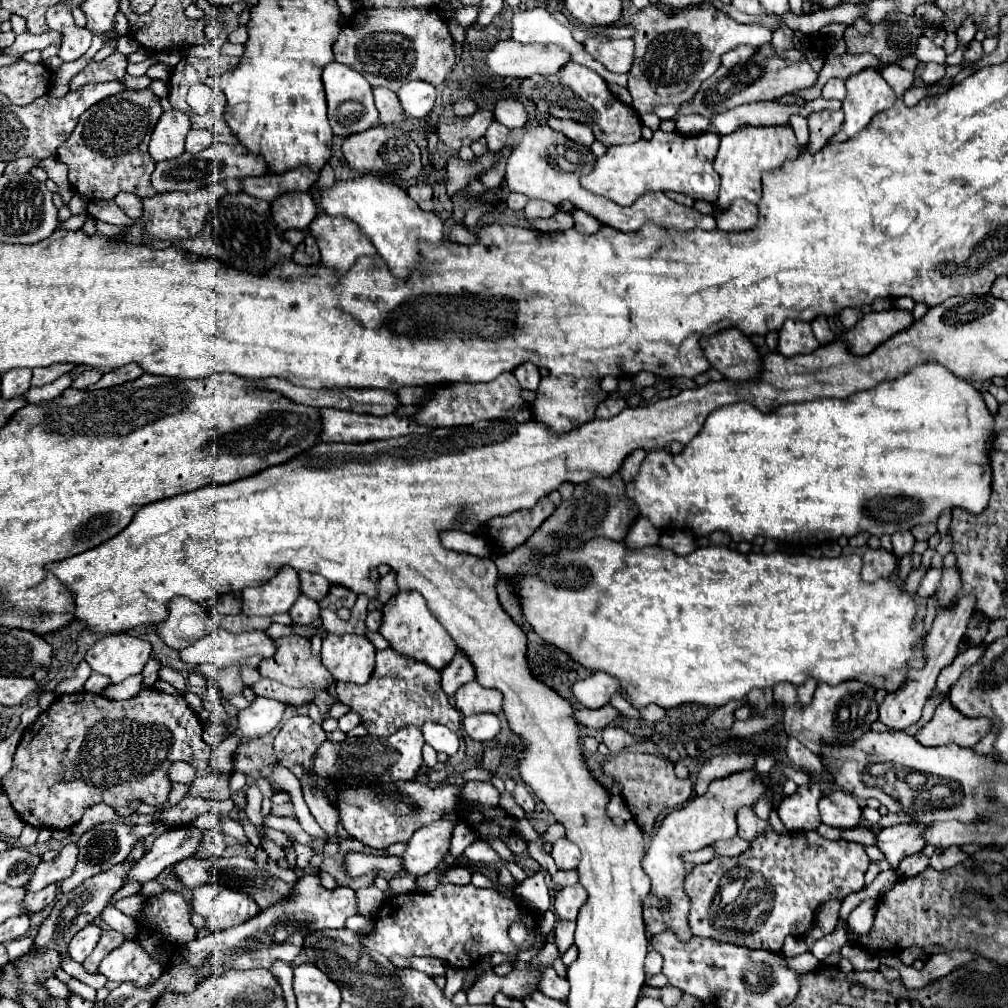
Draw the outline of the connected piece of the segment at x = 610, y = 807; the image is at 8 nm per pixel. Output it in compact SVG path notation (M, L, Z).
M611 795L611 800L607 804L607 814L610 818L620 817L625 822L633 819L632 814L629 812L625 801L620 795Z

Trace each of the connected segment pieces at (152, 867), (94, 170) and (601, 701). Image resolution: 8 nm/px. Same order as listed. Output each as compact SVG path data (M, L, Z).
M181 826L181 828L165 830L155 840L151 850L133 866L133 872L129 872L127 882L133 882L133 880L149 882L157 878L165 868L177 864L179 860L195 856L199 844L201 844L199 828Z
M129 90L89 108L67 142L57 148L59 160L69 168L73 190L87 200L113 200L119 192L133 192L139 198L155 196L157 190L151 186L155 162L147 146L161 114L159 98L151 90Z
M605 672L591 674L585 680L579 680L579 682L573 684L575 698L585 708L591 708L591 710L605 706L615 692L619 692L617 680L613 680L613 676L609 676Z

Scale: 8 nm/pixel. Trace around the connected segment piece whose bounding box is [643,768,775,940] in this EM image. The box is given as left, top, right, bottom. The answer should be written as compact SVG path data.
M741 770L733 772L725 778L717 778L709 784L709 790L705 796L695 796L687 806L681 810L669 812L657 832L651 838L649 850L643 860L643 868L647 876L651 878L651 892L645 898L643 918L649 934L663 932L665 928L671 928L681 936L683 940L691 940L691 932L687 926L687 914L689 914L689 898L683 890L683 880L687 876L685 864L681 862L681 852L693 852L699 848L709 846L715 840L728 840L737 834L737 812L743 806L753 808L757 800L767 792L775 788L773 778L761 778L757 776L757 770Z

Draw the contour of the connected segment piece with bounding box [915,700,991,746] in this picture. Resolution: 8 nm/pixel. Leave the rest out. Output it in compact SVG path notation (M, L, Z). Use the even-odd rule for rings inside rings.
M945 700L937 710L933 720L923 726L915 736L923 746L975 746L991 728L991 722L985 718L967 718Z

